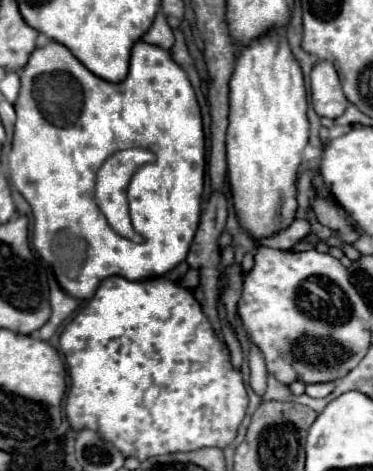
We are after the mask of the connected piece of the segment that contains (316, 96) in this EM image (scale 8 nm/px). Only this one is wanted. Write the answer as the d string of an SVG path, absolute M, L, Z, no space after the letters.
M317 62L311 72L311 104L319 116L339 118L347 108L337 70L331 62Z

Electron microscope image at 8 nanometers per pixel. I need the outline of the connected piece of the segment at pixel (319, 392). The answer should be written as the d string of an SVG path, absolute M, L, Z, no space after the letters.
M331 382L331 384L309 384L305 394L309 394L311 398L323 398L333 390L333 386L335 386L335 382Z

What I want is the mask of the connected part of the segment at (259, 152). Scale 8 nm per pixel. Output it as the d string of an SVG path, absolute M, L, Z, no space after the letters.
M271 36L257 40L235 60L235 74L231 78L229 92L229 128L227 128L227 176L233 194L233 208L241 228L257 242L285 230L297 212L297 172L303 160L303 148L307 146L309 122L307 122L307 92L299 62L293 58L287 38Z

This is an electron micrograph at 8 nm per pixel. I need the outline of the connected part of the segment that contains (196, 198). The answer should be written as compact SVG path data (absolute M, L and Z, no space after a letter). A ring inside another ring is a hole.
M139 40L131 52L127 78L111 84L89 72L63 44L51 42L29 56L19 78L21 92L15 102L17 122L9 154L9 176L33 210L33 248L53 268L63 292L77 300L89 300L99 282L109 276L147 280L165 276L179 266L187 258L199 226L205 136L193 86L185 70L171 58L171 52ZM125 148L149 148L157 154L153 164L145 164L135 172L127 190L131 222L143 236L141 244L115 234L93 196L97 170L109 156Z

